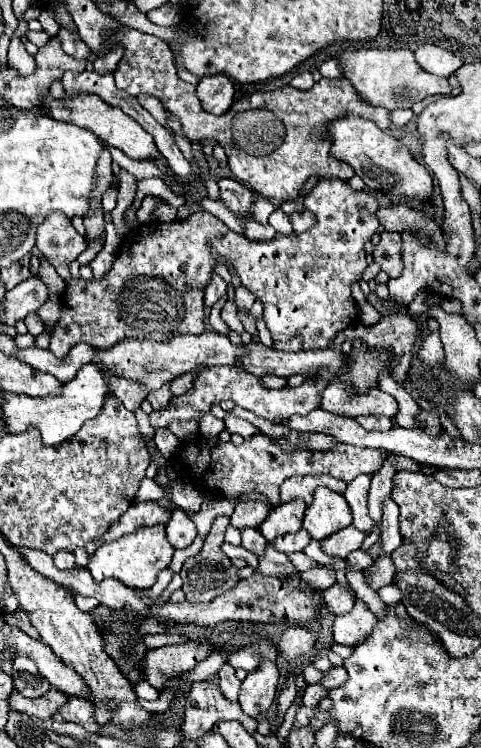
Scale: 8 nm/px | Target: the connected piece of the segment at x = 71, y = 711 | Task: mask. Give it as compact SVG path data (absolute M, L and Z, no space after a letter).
M66 700L60 710L58 710L64 720L68 722L76 722L82 728L90 730L90 732L98 732L98 726L94 722L94 704L88 704L86 700Z

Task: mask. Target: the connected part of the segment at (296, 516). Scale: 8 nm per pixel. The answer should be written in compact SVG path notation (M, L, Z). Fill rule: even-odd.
M292 500L292 502L272 508L268 514L268 520L264 520L264 524L260 524L262 536L268 542L272 542L276 536L300 530L304 508L306 508L306 504L302 500Z

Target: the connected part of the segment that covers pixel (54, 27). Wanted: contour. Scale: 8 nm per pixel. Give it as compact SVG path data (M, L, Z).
M42 12L38 20L40 20L40 24L42 24L42 28L44 28L44 32L46 32L48 36L56 36L56 34L58 34L60 26L56 24L54 16L50 16L50 12Z

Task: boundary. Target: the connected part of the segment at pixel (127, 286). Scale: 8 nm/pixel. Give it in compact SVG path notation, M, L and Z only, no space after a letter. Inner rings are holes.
M322 178L318 180L318 184L308 192L308 196L304 198L304 206L306 210L314 212L316 218L318 218L318 224L314 228L310 228L308 232L304 234L290 234L290 236L276 236L274 242L250 242L246 236L236 236L236 232L232 232L230 228L224 228L224 222L216 220L216 216L204 212L204 210L198 210L196 214L192 214L188 220L176 220L176 222L170 222L170 224L162 224L162 222L148 222L146 226L136 226L132 228L124 238L122 238L122 244L120 244L120 254L118 258L114 260L112 264L112 272L108 272L100 282L94 282L94 280L74 280L69 272L70 263L77 259L77 257L86 250L87 242L86 239L81 236L73 227L71 220L63 214L50 214L48 218L44 219L44 222L38 226L38 232L36 232L36 248L47 258L50 264L55 268L58 275L66 283L67 292L65 296L61 296L60 299L62 304L62 316L60 316L60 322L54 326L52 330L52 338L50 338L50 346L48 350L56 356L56 358L64 358L72 346L80 344L80 342L86 342L90 344L92 348L96 350L108 350L112 346L116 346L118 342L122 342L124 338L138 338L138 340L156 340L156 342L164 342L164 340L170 340L172 336L178 336L178 334L202 334L204 332L204 306L202 306L202 296L204 296L204 288L206 288L206 282L212 280L212 274L214 274L214 266L218 264L218 260L212 256L212 250L218 252L222 258L226 258L234 272L238 274L242 286L260 298L262 306L264 306L264 322L272 334L272 340L278 342L288 342L296 336L300 336L304 340L304 350L316 350L316 348L328 348L330 346L330 340L344 328L348 328L350 324L354 324L358 320L358 306L352 298L352 284L358 282L362 278L362 272L366 270L366 252L364 252L364 242L372 238L372 234L376 232L376 228L380 226L380 222L376 220L376 210L378 210L378 200L374 194L370 192L356 192L352 190L346 182L342 180L334 180L334 178Z

